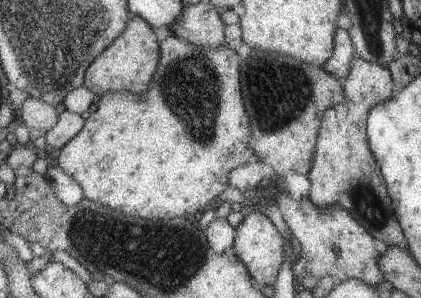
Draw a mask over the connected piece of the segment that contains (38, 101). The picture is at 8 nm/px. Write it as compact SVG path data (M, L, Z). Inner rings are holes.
M20 97L23 103L20 110L23 122L33 129L38 129L42 133L48 132L57 125L60 112L50 103L41 98Z

